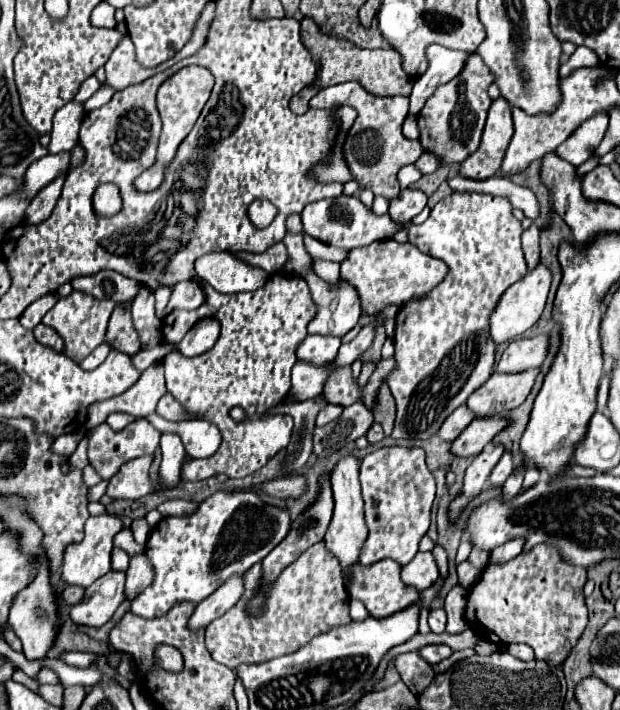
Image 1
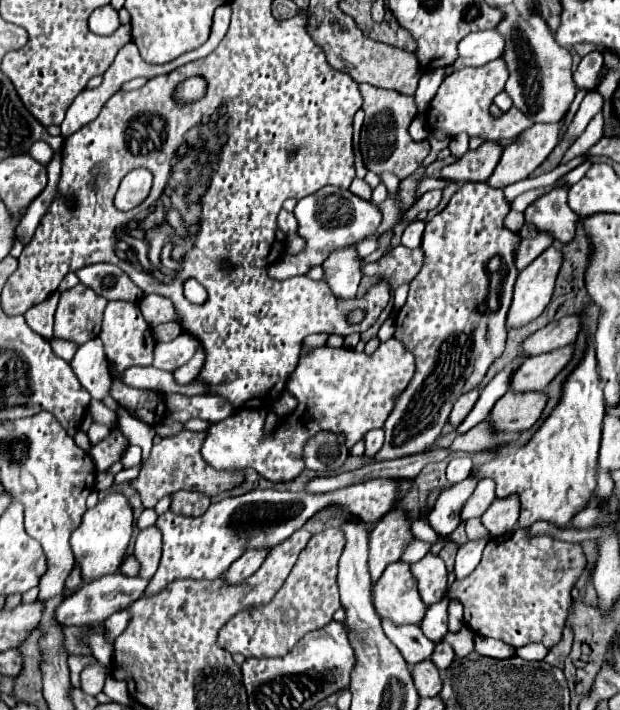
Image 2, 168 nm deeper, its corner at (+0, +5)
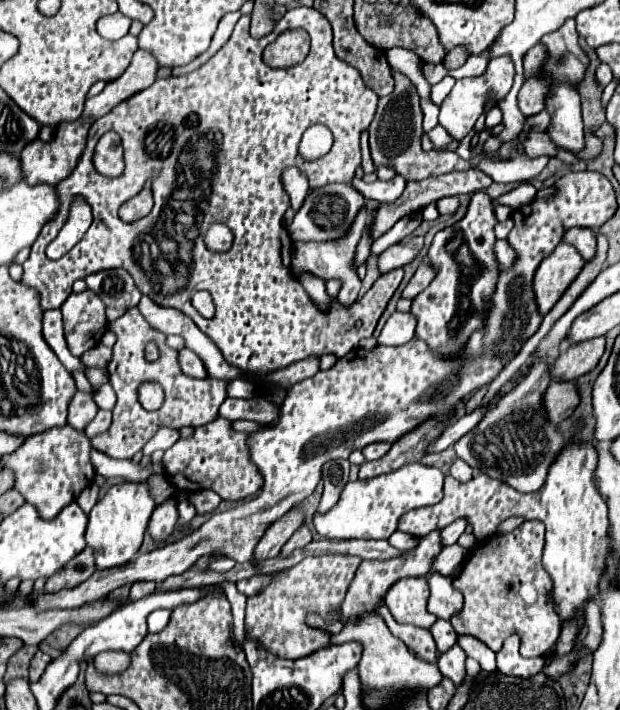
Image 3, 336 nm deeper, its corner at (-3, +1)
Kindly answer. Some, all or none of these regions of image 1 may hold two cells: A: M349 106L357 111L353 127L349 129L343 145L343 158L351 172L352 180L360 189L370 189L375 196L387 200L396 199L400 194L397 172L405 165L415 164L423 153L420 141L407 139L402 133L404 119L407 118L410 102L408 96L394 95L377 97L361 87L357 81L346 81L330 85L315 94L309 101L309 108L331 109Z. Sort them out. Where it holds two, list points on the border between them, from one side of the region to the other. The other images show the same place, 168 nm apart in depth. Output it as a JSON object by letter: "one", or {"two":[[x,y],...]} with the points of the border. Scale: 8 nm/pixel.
{"A":"one"}

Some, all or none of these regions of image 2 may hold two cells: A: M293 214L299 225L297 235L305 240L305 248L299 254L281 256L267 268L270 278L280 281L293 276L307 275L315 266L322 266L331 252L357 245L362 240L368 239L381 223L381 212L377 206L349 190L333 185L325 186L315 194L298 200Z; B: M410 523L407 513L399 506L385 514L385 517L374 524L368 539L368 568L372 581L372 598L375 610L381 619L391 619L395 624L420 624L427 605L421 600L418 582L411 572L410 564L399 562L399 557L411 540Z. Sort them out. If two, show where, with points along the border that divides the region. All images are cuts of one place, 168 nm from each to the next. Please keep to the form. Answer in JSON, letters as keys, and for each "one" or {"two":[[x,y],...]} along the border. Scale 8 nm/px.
{"A":"one","B":{"two":[[398,561],[391,563],[373,585]]}}

